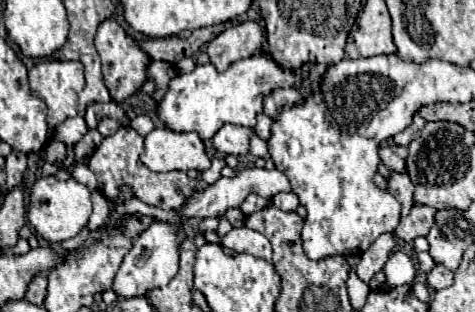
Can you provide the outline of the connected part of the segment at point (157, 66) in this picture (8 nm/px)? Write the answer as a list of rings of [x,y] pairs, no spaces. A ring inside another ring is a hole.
[[[151,61],[149,67],[147,67],[147,75],[155,79],[157,83],[157,89],[151,93],[151,97],[155,101],[159,101],[167,89],[167,83],[177,75],[175,67],[171,63],[165,63],[165,61]]]

